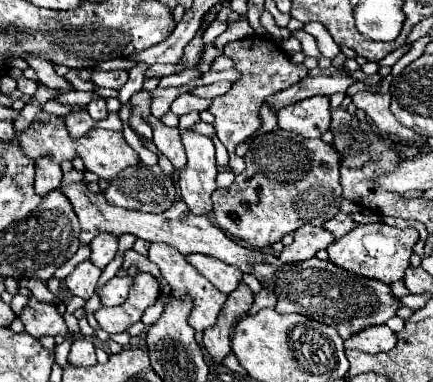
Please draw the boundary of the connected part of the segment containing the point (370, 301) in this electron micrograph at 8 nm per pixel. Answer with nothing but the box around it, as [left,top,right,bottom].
[60,181,402,339]

